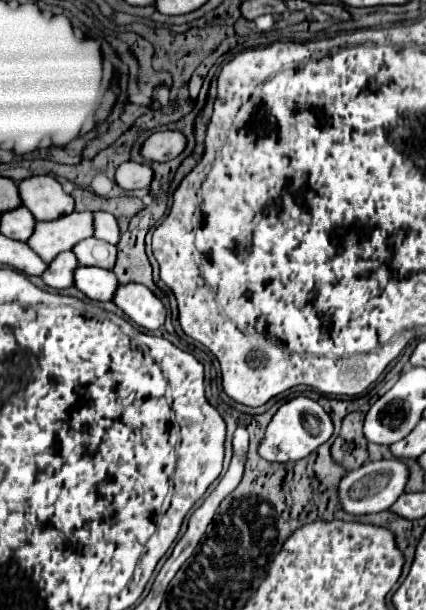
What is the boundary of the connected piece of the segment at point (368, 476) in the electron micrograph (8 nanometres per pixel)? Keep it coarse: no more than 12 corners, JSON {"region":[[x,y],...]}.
{"region":[[400,458],[364,462],[340,482],[350,514],[388,510],[410,468]]}

